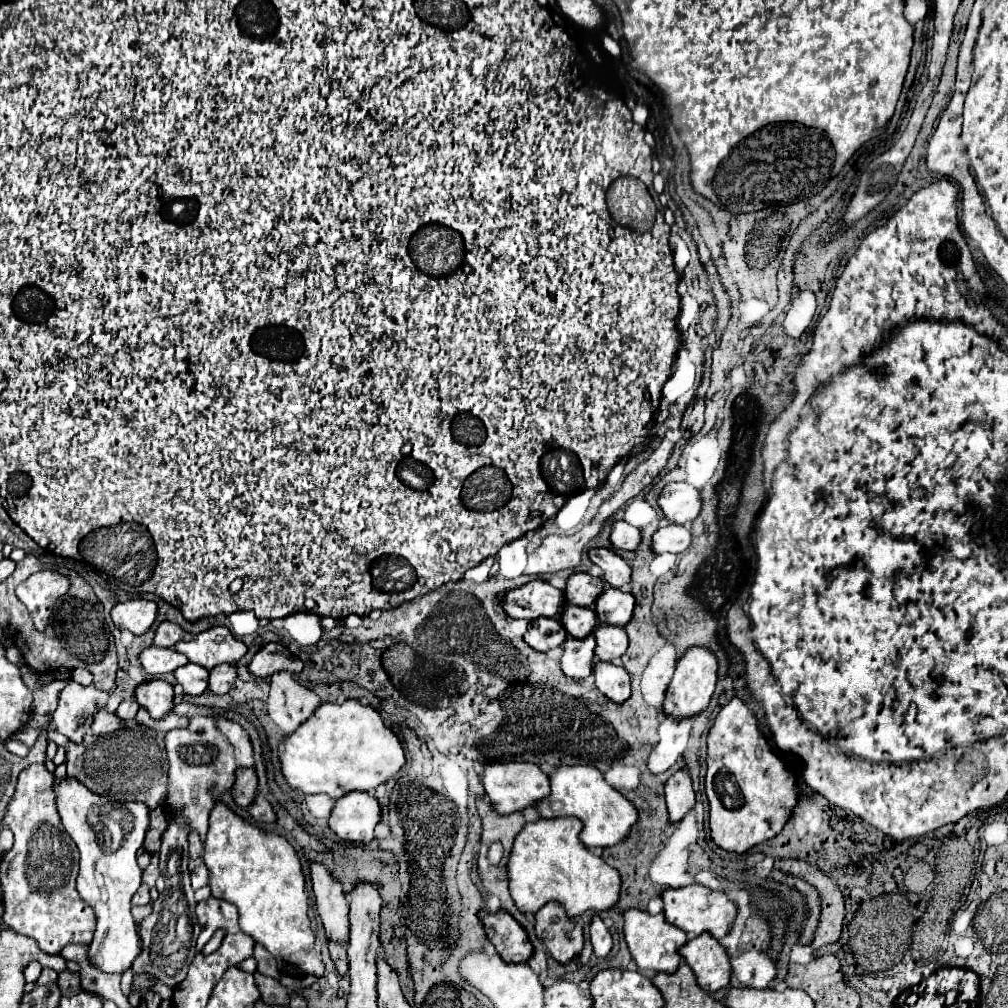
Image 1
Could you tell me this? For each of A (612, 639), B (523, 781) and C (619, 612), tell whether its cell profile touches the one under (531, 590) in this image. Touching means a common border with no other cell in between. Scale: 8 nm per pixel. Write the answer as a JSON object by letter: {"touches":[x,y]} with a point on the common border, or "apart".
{"A":"apart","B":"apart","C":"apart"}

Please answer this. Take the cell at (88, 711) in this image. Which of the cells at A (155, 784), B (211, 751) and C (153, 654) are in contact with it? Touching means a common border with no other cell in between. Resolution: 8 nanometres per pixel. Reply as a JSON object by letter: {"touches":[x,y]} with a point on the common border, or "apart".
{"A":{"touches":[82,739]},"B":"apart","C":"apart"}

